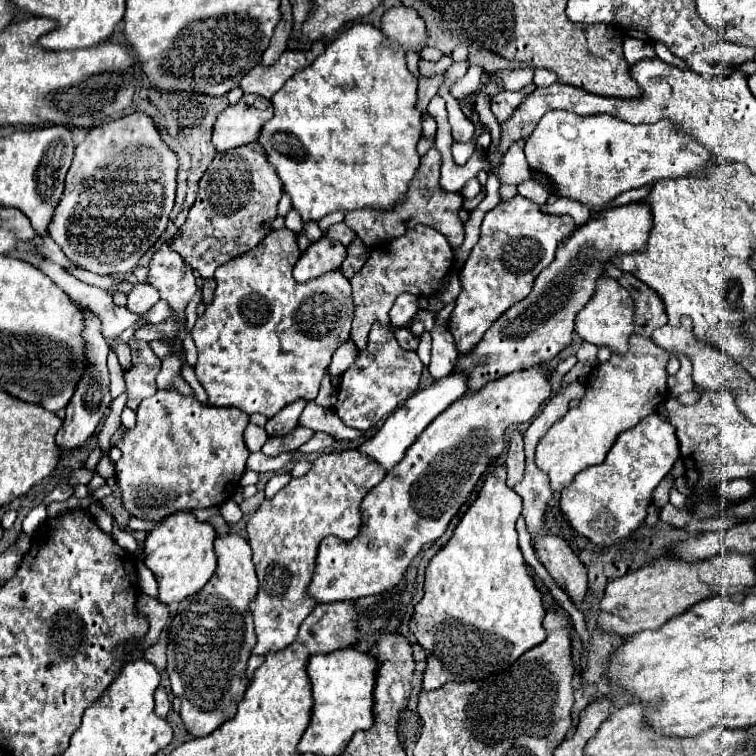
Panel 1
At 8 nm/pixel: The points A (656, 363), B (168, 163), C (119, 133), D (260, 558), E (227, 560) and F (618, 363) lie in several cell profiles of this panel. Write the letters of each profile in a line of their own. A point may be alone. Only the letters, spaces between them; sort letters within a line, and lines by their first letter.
A F
B C
D
E

